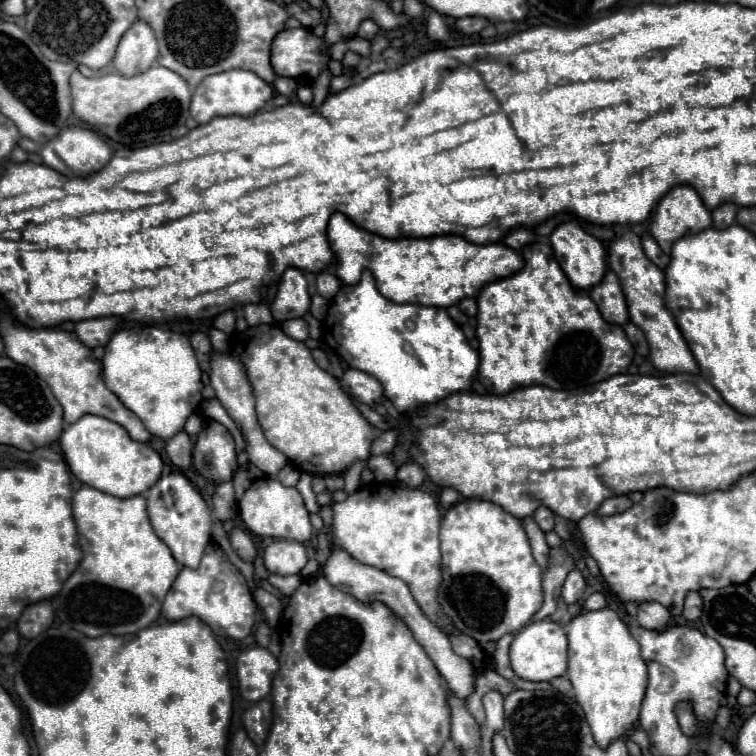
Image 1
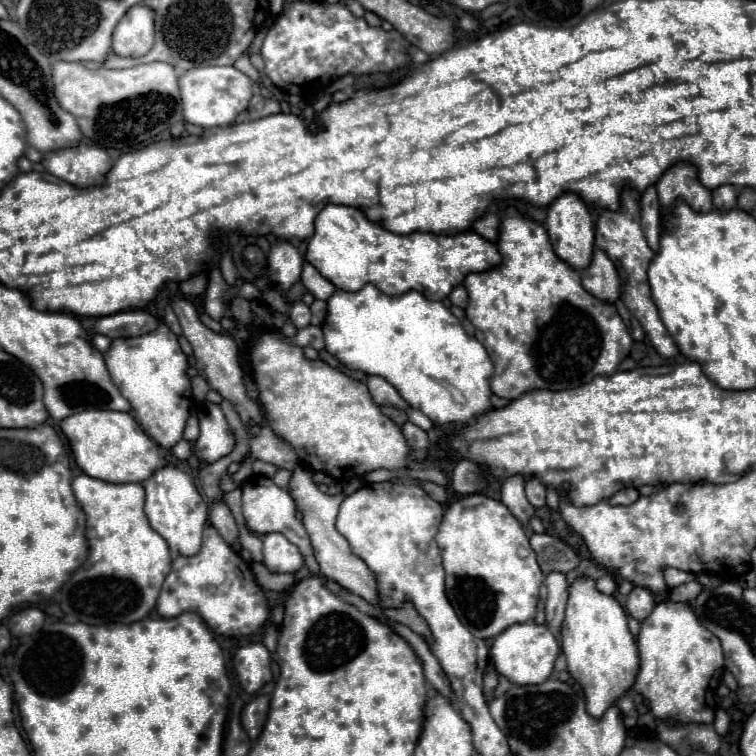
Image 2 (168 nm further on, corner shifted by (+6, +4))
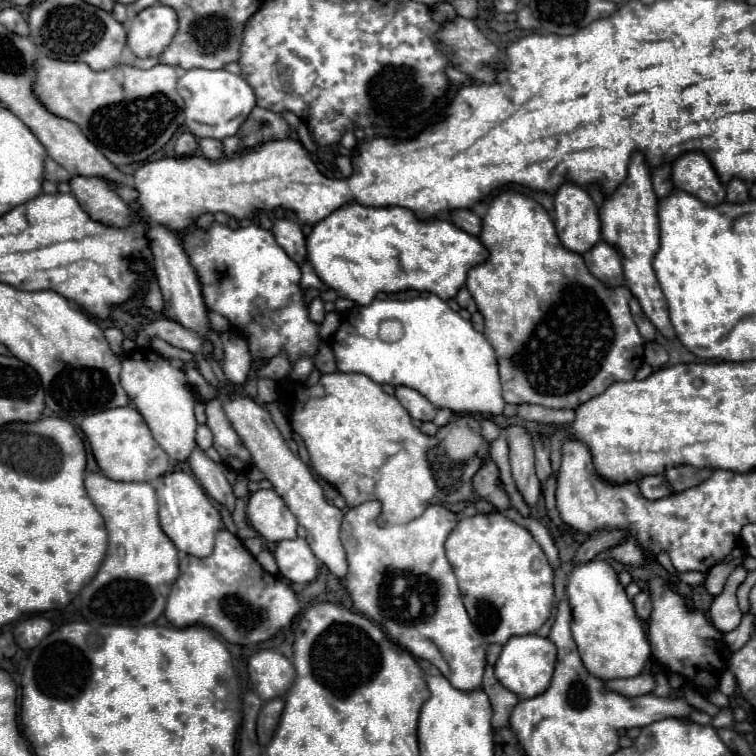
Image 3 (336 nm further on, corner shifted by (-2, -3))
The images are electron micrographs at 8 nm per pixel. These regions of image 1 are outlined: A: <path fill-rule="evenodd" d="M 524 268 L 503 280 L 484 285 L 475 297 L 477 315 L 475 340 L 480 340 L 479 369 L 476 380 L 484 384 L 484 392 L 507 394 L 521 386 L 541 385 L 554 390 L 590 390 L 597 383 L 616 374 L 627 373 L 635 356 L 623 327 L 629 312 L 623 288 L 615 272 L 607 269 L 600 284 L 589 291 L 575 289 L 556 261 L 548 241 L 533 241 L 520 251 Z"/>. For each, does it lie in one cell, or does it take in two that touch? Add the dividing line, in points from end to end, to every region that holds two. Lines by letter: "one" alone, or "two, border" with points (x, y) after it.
A: two, border (589, 291), (589, 296), (598, 308), (599, 313), (608, 322), (622, 327)

